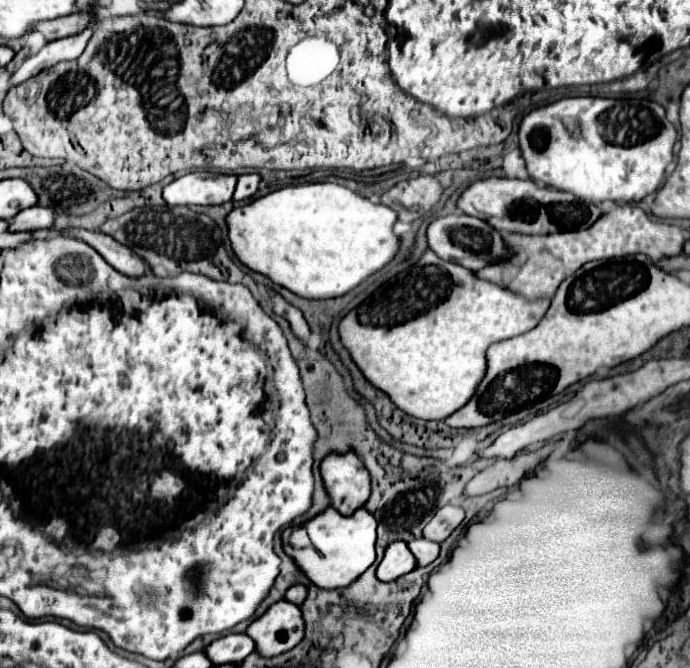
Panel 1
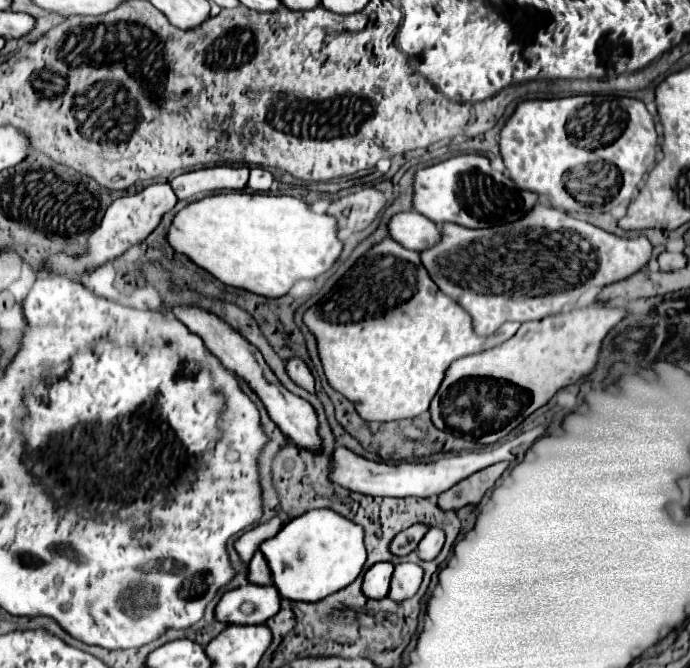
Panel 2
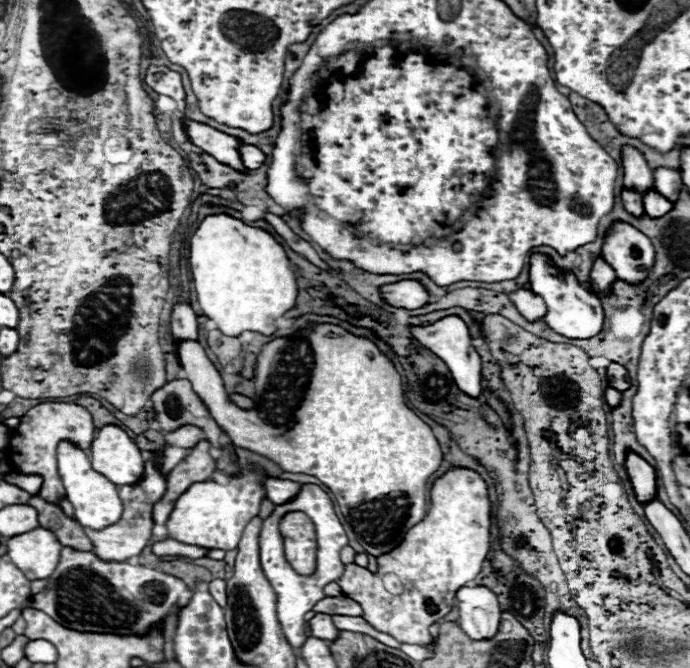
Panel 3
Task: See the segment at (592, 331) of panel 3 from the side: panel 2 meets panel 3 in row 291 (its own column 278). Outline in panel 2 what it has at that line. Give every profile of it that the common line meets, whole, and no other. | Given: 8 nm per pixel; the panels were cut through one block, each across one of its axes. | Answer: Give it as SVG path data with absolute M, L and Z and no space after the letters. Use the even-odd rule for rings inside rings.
M330 508L308 510L302 516L286 522L282 530L260 544L262 554L272 570L272 580L278 592L288 600L318 602L356 580L366 562L364 530L346 516L332 512ZM298 548L306 554L306 560L298 564Z

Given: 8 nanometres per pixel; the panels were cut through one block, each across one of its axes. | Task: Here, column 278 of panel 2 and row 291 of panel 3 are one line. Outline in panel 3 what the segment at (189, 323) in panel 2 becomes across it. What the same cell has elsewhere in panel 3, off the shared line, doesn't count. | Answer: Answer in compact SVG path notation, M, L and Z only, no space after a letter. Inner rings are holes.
M400 280L396 284L388 284L380 288L384 302L396 308L416 310L428 304L430 294L418 280Z

